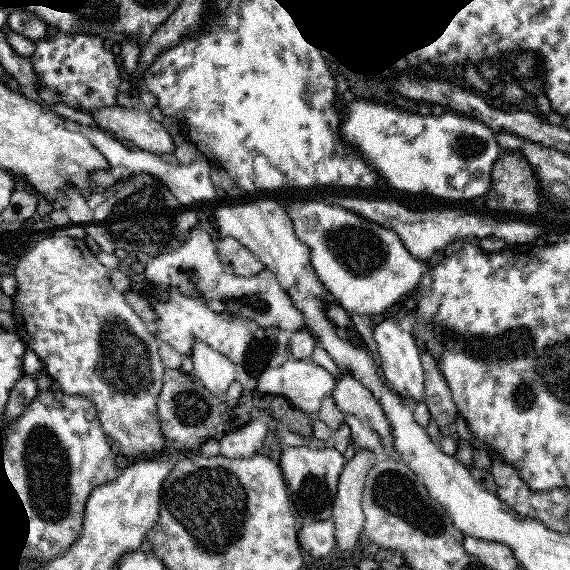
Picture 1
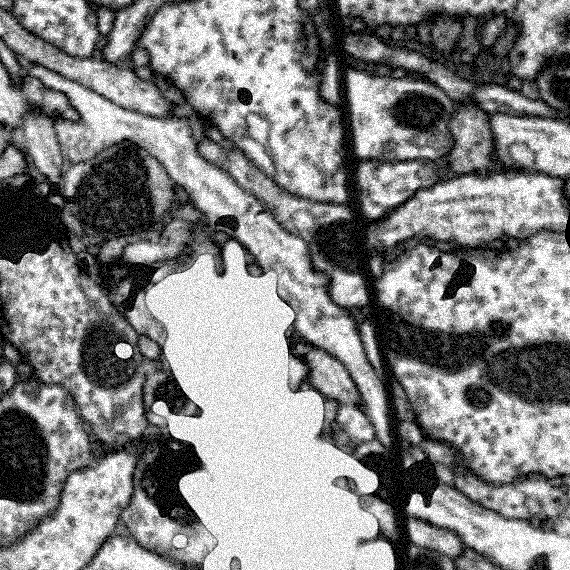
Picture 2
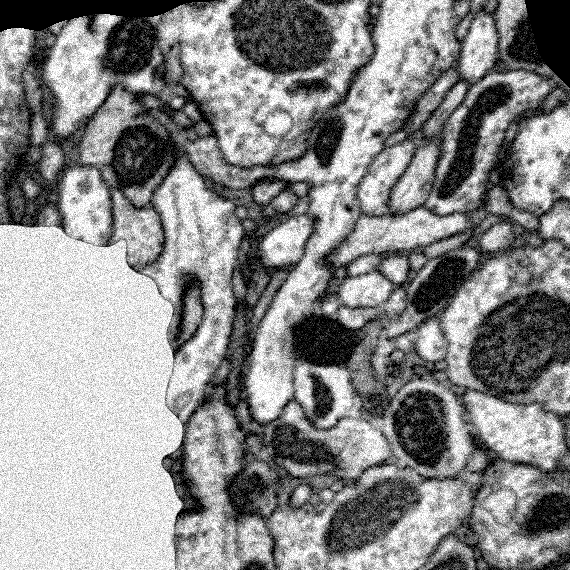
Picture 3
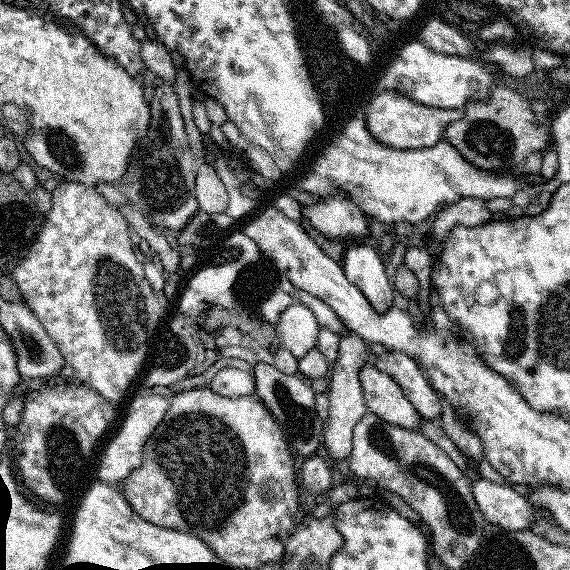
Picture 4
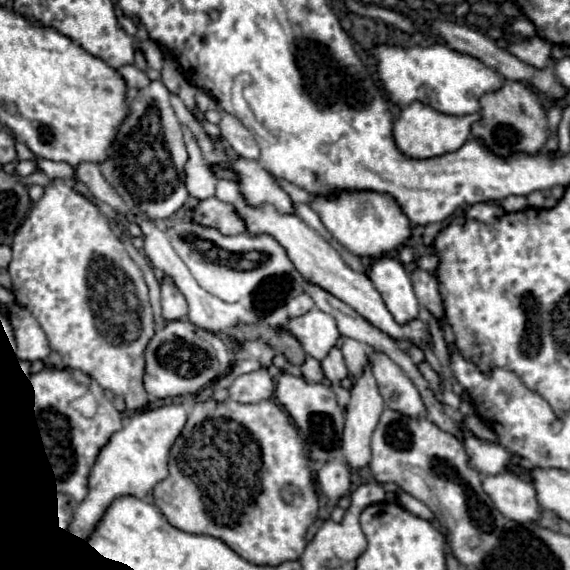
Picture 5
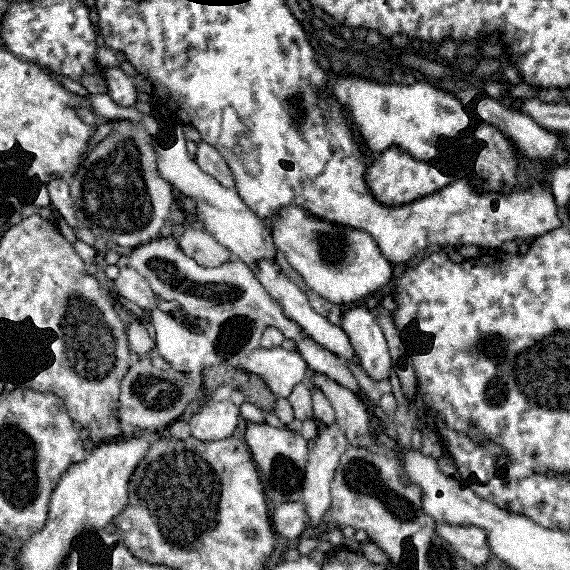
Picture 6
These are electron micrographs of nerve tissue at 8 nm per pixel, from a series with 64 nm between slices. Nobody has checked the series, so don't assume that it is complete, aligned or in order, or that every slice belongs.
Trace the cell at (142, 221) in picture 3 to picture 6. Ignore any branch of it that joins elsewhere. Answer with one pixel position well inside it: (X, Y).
(398, 179)

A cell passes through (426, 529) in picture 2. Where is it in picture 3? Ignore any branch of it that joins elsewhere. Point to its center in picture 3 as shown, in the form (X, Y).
(479, 50)

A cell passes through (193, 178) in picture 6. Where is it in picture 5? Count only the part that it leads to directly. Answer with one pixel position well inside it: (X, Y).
(257, 185)

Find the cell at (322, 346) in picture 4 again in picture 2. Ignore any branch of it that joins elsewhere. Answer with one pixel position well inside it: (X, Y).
(352, 420)

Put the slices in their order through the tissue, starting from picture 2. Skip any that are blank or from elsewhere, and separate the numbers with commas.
2, 1, 6, 5, 4, 3

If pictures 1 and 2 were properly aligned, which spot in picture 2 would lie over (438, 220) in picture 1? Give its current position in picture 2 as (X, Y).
(389, 224)

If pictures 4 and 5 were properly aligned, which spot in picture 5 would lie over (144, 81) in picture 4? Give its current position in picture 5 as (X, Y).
(135, 72)

